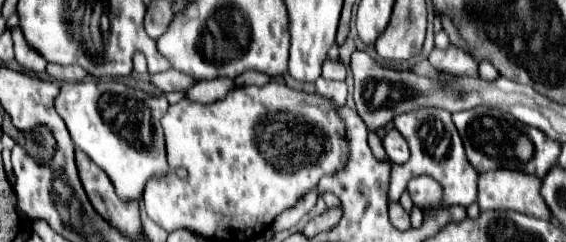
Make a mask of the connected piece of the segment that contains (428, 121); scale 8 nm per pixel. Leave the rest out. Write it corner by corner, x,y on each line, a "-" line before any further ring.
419,109
405,115
399,115
395,119
395,129
403,135
403,139
411,147
411,159
405,165
391,165
391,179
389,179
389,191
387,201
395,203
405,191
405,185
415,175
431,175
441,187
443,197
441,203
435,207
421,207
423,215
429,215
437,209
449,209
449,207
469,207
475,201
475,171
471,171
471,165
467,163
467,157
463,155
463,143
459,139
459,133
455,131
455,125
451,123
451,115
443,109

